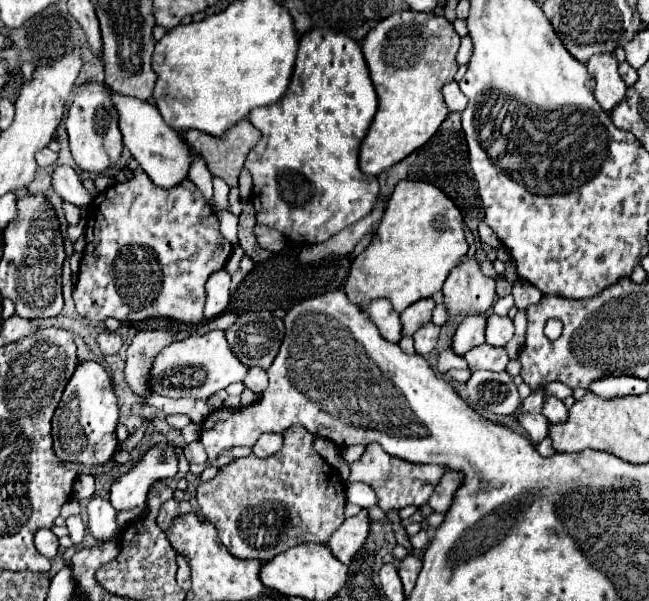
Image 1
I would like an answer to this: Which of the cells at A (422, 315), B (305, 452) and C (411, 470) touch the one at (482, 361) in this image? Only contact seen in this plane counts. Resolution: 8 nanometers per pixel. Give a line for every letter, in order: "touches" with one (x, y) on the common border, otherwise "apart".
A: apart
B: apart
C: apart

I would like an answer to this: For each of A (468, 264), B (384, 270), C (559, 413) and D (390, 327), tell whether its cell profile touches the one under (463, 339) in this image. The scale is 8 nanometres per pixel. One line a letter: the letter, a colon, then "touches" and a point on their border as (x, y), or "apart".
A: touches (472, 313)
B: apart
C: apart
D: apart

